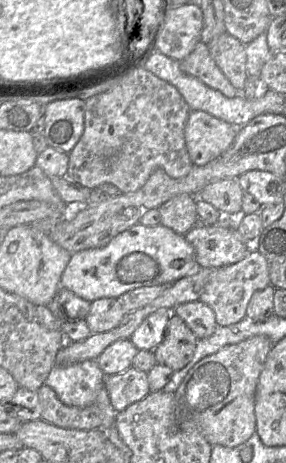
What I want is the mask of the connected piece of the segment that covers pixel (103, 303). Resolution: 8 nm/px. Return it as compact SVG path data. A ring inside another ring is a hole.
M100 298L91 302L85 322L91 334L107 332L126 316L118 298Z

